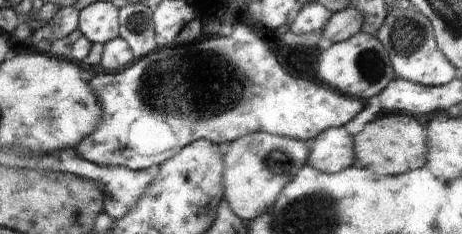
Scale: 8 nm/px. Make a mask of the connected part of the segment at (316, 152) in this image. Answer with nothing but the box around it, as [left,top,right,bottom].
[308,126,355,173]

